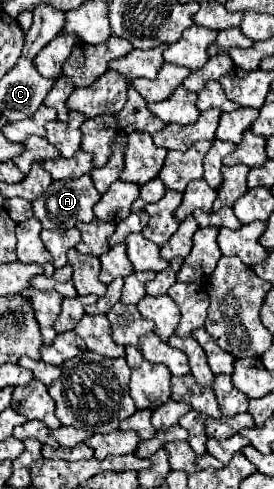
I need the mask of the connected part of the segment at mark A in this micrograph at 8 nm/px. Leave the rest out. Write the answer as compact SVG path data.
M89 174L75 180L55 180L43 196L31 202L33 216L45 230L73 228L75 222L91 222L93 206L101 194Z

